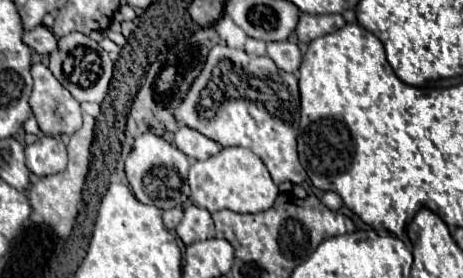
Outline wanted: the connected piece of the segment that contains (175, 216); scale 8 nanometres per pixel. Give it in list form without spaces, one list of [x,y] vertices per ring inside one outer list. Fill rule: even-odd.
[[[167,209],[167,211],[163,211],[163,223],[165,223],[167,229],[171,229],[171,231],[175,231],[175,227],[177,227],[179,221],[181,221],[181,217],[183,217],[183,211],[181,211],[181,209]]]

